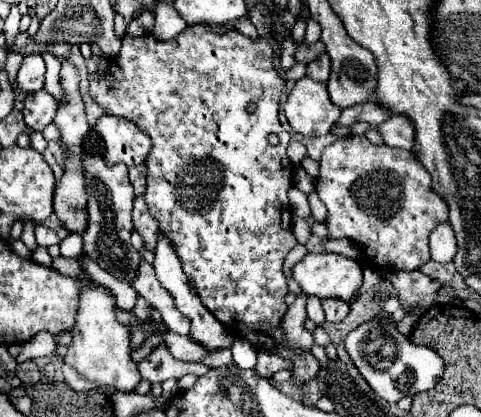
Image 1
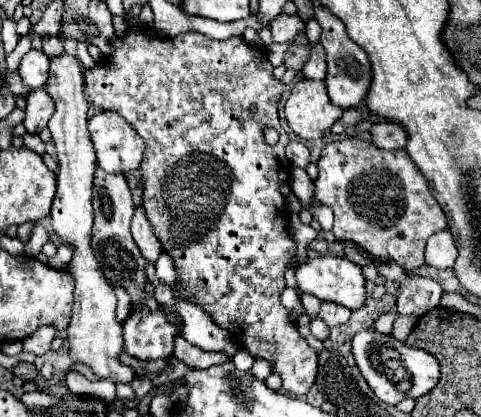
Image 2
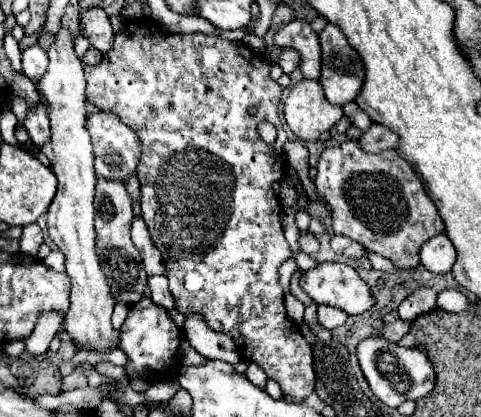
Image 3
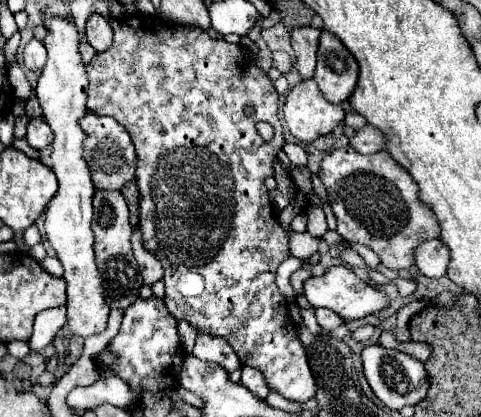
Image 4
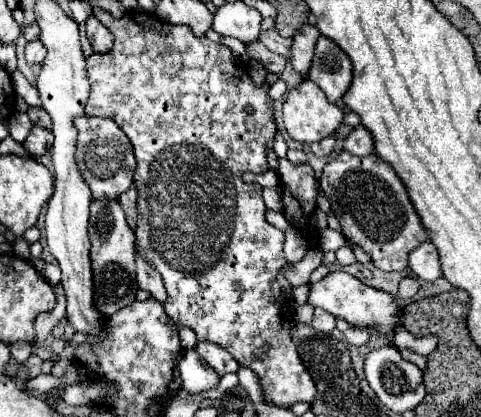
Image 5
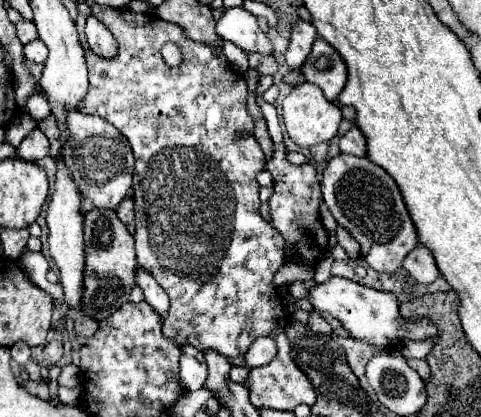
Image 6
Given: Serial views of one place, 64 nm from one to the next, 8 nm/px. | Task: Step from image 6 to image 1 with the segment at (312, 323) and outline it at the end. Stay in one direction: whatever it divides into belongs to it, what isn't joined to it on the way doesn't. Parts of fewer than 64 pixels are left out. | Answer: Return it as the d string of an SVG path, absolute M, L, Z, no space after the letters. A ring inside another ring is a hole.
M322 300L322 308L324 308L324 316L326 316L326 322L342 322L348 312L350 312L350 306L344 304L342 300Z

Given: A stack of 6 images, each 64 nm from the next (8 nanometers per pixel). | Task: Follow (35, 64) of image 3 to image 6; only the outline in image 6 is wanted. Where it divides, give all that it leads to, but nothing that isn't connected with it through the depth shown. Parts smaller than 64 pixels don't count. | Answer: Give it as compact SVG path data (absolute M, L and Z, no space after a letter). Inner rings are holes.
M36 38L36 40L32 40L32 42L28 42L24 46L24 56L26 56L28 62L44 64L44 60L48 58L48 48L46 48L46 44L40 38Z

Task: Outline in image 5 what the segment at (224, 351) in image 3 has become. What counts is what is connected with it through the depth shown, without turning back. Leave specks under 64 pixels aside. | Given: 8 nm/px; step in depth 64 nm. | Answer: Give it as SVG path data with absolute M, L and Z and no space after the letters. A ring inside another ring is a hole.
M196 344L196 350L200 352L200 356L208 362L210 368L214 368L214 372L222 378L228 372L236 372L240 366L236 364L236 360L232 356L228 356L228 352L224 352L220 346L216 344Z

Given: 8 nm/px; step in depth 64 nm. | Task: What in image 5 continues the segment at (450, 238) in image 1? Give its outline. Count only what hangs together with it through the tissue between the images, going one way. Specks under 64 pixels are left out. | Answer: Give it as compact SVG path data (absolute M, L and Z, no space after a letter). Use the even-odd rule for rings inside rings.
M424 242L416 250L412 250L410 256L408 256L408 268L418 278L422 278L426 282L438 280L442 276L442 272L440 272L440 260L438 260L438 252L436 252L434 244Z

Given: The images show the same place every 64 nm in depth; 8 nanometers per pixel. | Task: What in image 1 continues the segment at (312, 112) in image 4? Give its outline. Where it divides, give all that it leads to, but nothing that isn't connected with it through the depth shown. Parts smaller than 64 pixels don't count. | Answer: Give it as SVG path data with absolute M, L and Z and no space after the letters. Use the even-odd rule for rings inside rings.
M300 78L284 106L288 124L302 136L324 136L340 118L342 108L332 104L324 82Z

